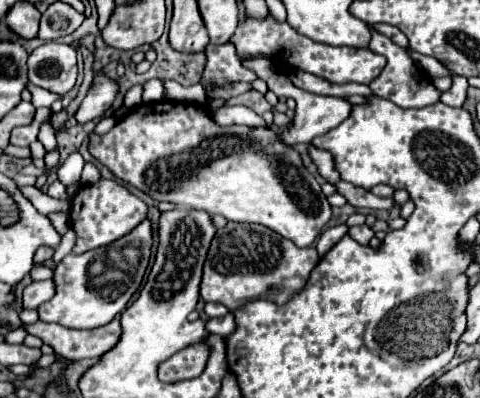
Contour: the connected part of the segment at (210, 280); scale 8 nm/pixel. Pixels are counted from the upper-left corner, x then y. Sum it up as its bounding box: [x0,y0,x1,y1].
[200,222,319,310]

